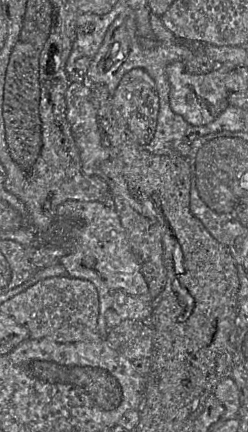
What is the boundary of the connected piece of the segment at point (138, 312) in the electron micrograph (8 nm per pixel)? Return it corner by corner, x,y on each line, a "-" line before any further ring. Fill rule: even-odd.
69,200
61,204
56,215
78,222
74,236
66,242
66,253
60,258
67,276
91,282
98,293
99,314
97,329
101,337
107,334
105,312
113,309
121,320
148,322
154,300
149,293
140,263
131,249
129,239
115,207
101,201

